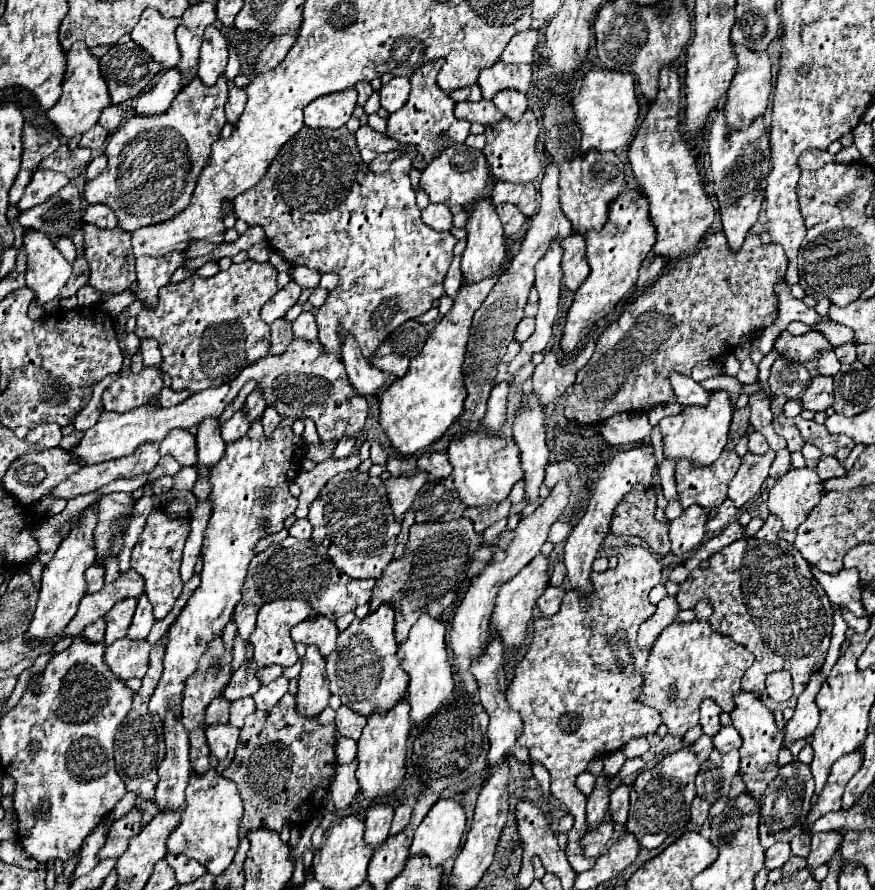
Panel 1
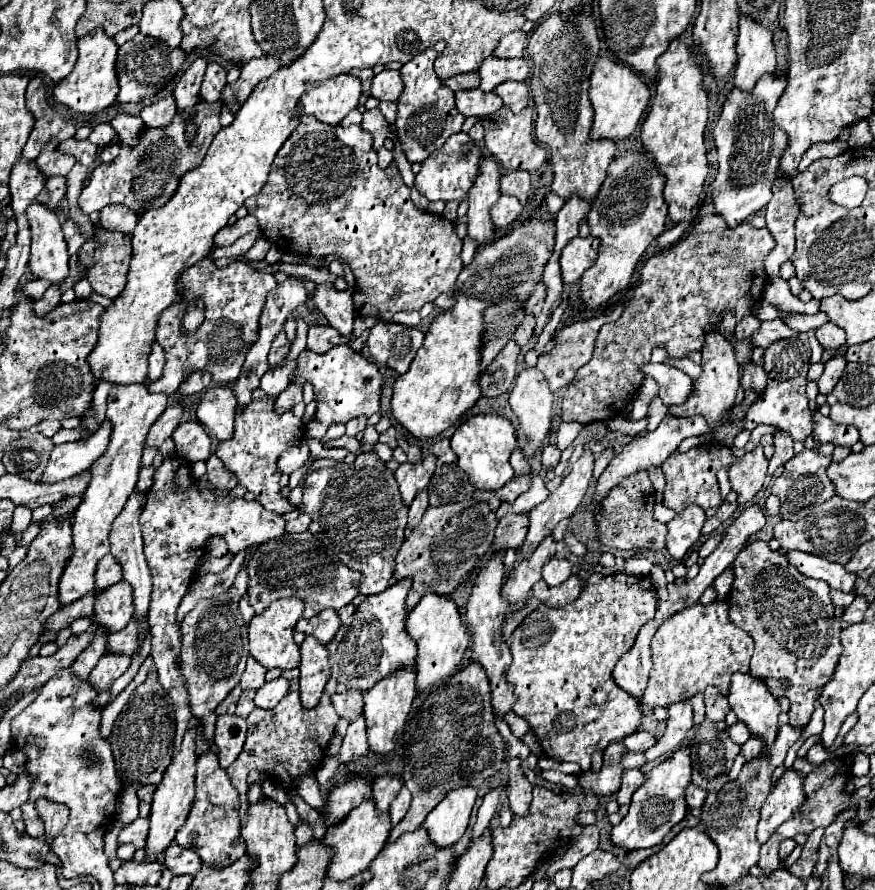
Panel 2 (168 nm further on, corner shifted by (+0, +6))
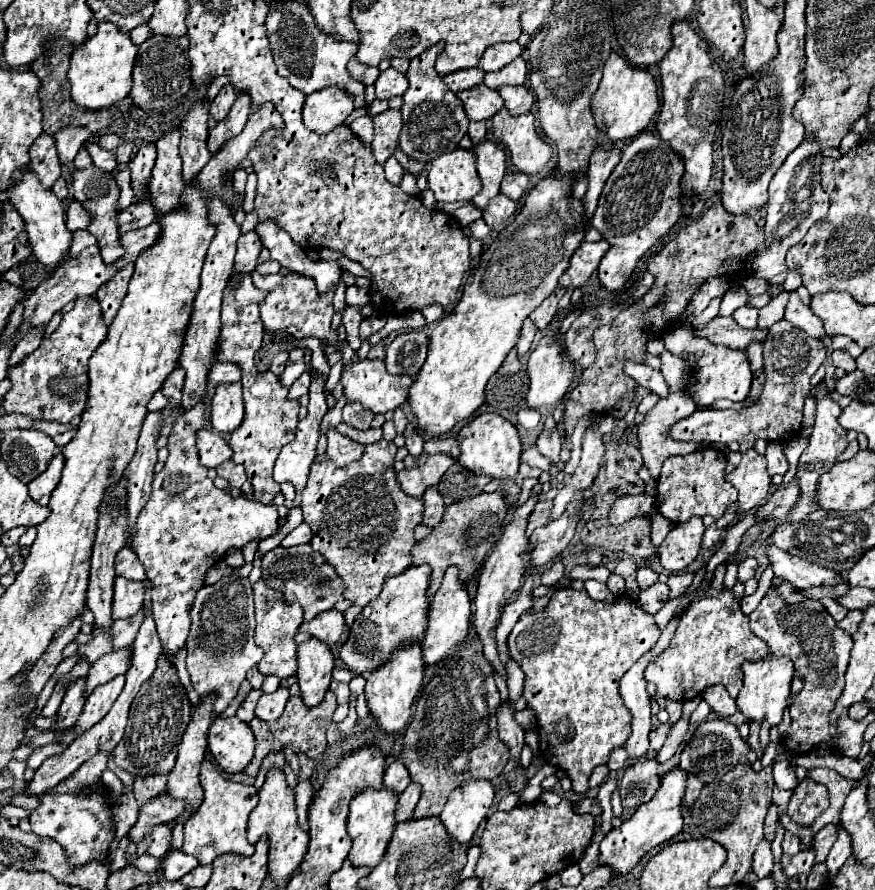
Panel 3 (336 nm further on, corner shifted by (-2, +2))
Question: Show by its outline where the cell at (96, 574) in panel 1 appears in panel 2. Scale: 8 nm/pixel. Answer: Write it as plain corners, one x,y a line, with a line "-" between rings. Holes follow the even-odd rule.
111,553
105,555
99,561
97,571
95,571
95,585
97,585
97,589
107,589
107,587
119,583
121,579
123,579
123,575
121,575
119,563
115,561
115,557

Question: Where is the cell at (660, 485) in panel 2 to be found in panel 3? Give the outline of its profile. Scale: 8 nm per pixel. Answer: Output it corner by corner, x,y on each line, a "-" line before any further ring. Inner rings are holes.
675,391
675,393
669,393
669,397
661,399
661,401
645,415
645,419
637,425
639,451
641,451
643,461
645,461
645,467
649,469
649,473
651,473
653,479
659,477
661,465
663,465
663,461
665,461
667,457
673,455
687,455
700,449
700,445
693,443
693,441
673,441
673,439
669,437
669,429
671,429
677,421
689,417
695,409
697,409
697,405
695,405
695,401
693,401
691,397
687,397
683,391

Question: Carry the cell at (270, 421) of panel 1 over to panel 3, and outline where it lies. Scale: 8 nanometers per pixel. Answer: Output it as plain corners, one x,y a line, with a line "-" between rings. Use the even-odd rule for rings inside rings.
305,371
291,387
289,387
289,397
291,399
299,399
301,395
305,395
309,391
309,383
311,383
311,377
309,377
309,371

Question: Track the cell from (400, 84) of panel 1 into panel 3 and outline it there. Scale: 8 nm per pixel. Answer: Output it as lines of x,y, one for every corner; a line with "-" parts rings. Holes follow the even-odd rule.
389,67
387,71
381,71
381,75
377,77
375,89
377,89
377,99
391,99
403,95
407,91
407,77
397,69

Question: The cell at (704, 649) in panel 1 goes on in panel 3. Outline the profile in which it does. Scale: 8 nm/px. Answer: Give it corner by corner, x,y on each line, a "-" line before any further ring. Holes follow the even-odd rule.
719,565
709,589
693,599
681,615
671,645
645,669
645,681
655,683
659,695
665,699
689,701
715,683
725,685
729,695
737,697
743,685
743,661
761,661
769,653
769,645
751,633
749,617
741,611
739,599
735,599
731,589
723,587
723,577
725,565

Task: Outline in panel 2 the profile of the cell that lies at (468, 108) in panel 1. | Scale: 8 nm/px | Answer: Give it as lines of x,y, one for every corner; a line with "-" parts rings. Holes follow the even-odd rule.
481,89
471,91
457,91
455,93
457,111
465,117
487,117
503,107
503,101
491,91
485,93

